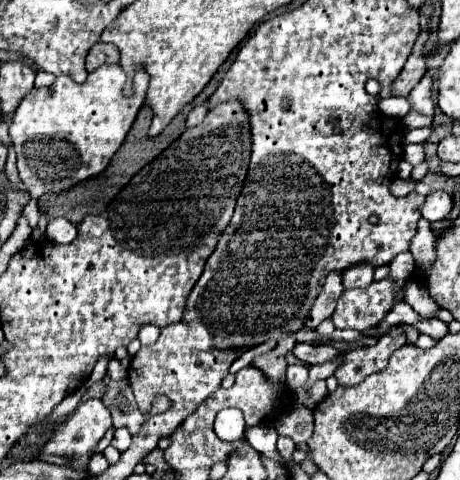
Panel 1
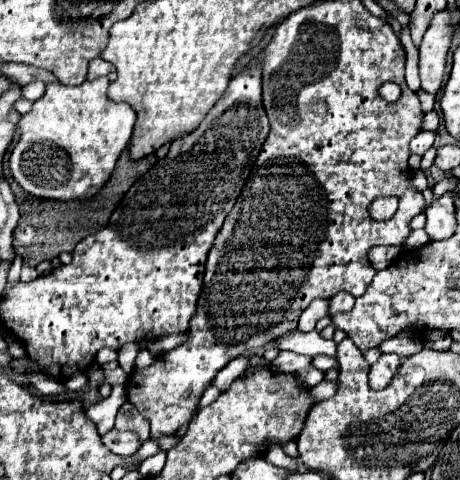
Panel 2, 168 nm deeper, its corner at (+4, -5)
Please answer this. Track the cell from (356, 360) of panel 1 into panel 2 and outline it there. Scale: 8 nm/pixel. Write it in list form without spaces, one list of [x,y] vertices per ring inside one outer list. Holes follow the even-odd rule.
[[[382,354],[380,360],[370,368],[370,388],[372,390],[386,388],[394,378],[398,366],[400,366],[400,358],[396,354]]]

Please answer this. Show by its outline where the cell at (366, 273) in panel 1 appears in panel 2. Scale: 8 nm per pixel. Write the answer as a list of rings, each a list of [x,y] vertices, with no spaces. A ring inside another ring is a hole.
[[[344,292],[332,296],[330,302],[328,302],[328,314],[348,312],[348,310],[352,310],[352,308],[354,308],[354,298],[348,296],[348,294],[344,294]]]

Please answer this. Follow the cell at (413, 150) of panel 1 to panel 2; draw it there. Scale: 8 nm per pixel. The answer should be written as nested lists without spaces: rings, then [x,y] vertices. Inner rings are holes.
[[[424,130],[424,132],[420,132],[420,134],[410,142],[410,150],[412,150],[414,154],[424,154],[424,152],[434,144],[434,138],[436,138],[436,132]]]

